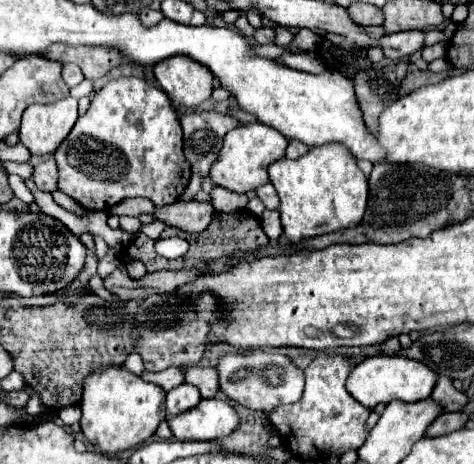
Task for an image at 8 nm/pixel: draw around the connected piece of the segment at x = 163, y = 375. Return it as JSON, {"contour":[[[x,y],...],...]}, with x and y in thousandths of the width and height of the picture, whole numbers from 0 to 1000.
{"contour":[[[359,791],[359,795],[346,795],[346,800],[338,800],[338,804],[304,800],[304,804],[300,804],[300,817],[312,821],[312,825],[325,825],[325,830],[338,830],[346,843],[359,843],[359,838],[384,830],[388,804],[384,804],[384,795],[376,795],[376,791]]]}

